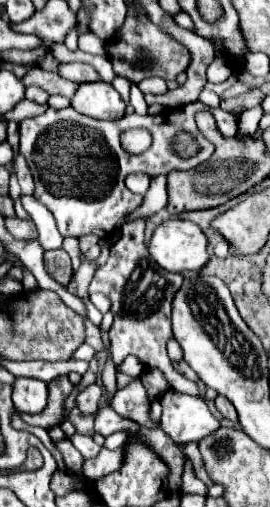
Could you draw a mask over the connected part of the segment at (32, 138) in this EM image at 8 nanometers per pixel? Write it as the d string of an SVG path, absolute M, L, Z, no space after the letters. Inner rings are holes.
M191 102L179 108L165 110L157 116L139 116L131 114L123 120L103 122L89 116L79 114L71 106L63 110L49 108L45 114L23 120L21 126L21 144L19 154L25 156L33 178L35 178L35 198L45 204L55 220L61 236L83 236L83 234L97 234L101 238L107 238L111 232L115 232L131 214L135 208L143 204L143 196L133 194L125 186L125 176L131 172L149 172L151 176L169 174L173 170L191 170L199 166L201 162L209 160L213 154L213 144L199 132L195 124L195 112L199 110L211 110L217 126L221 128L223 136L235 134L235 116L221 110L221 108L209 108L203 102ZM129 128L147 128L153 134L153 144L147 152L141 156L131 156L121 148L119 134ZM177 132L191 132L201 152L199 156L193 156L189 160L183 160L171 152L171 140ZM51 178L57 178L53 182Z

